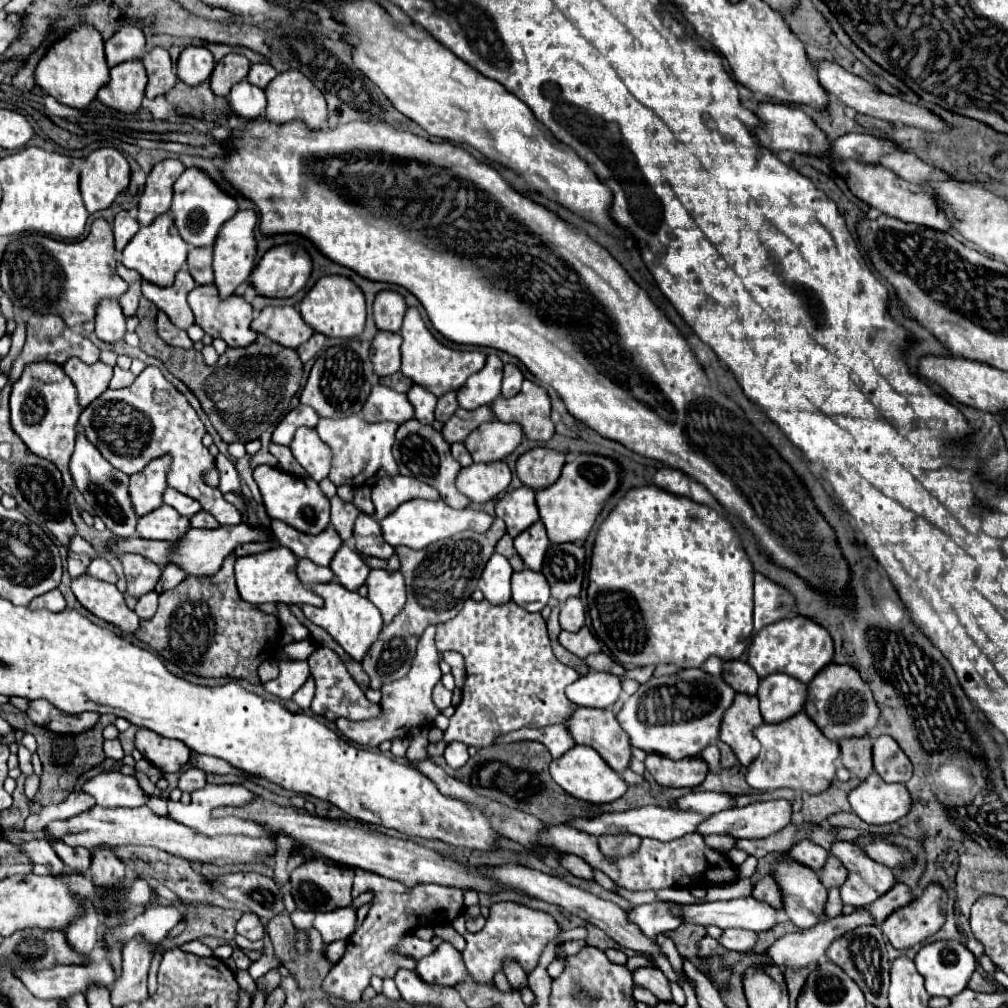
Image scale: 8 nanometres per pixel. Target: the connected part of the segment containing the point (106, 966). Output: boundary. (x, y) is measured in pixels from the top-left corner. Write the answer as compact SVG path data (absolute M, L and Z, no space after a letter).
M108 959L86 965L58 965L46 971L22 969L16 975L40 999L68 999L76 993L86 993L92 985L110 987L118 979Z

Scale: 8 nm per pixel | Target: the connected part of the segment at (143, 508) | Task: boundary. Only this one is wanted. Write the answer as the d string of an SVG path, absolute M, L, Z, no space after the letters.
M170 455L158 457L150 461L140 473L134 473L130 477L130 497L140 517L162 505L162 495L168 489L166 475L168 475L170 463L172 463Z

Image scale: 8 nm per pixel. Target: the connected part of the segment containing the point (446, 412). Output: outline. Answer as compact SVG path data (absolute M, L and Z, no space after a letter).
M450 391L442 397L438 397L438 405L436 405L436 419L438 421L448 421L454 411L458 409L458 399L456 399L456 391Z

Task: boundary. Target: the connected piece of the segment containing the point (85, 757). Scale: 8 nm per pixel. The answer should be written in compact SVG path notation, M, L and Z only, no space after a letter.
M4 705L2 707L2 717L14 727L14 729L20 729L20 731L26 731L26 733L32 733L38 741L38 755L40 755L40 761L44 765L44 773L40 777L40 789L36 793L36 801L40 801L42 805L56 805L56 803L62 803L68 799L68 795L76 789L76 783L80 779L82 773L86 773L88 769L96 767L102 759L104 759L104 751L102 751L102 743L104 743L104 737L102 733L90 733L84 731L80 735L58 735L58 733L50 733L48 729L42 729L38 725L34 725L24 711L16 709L16 707L10 707L10 705Z

